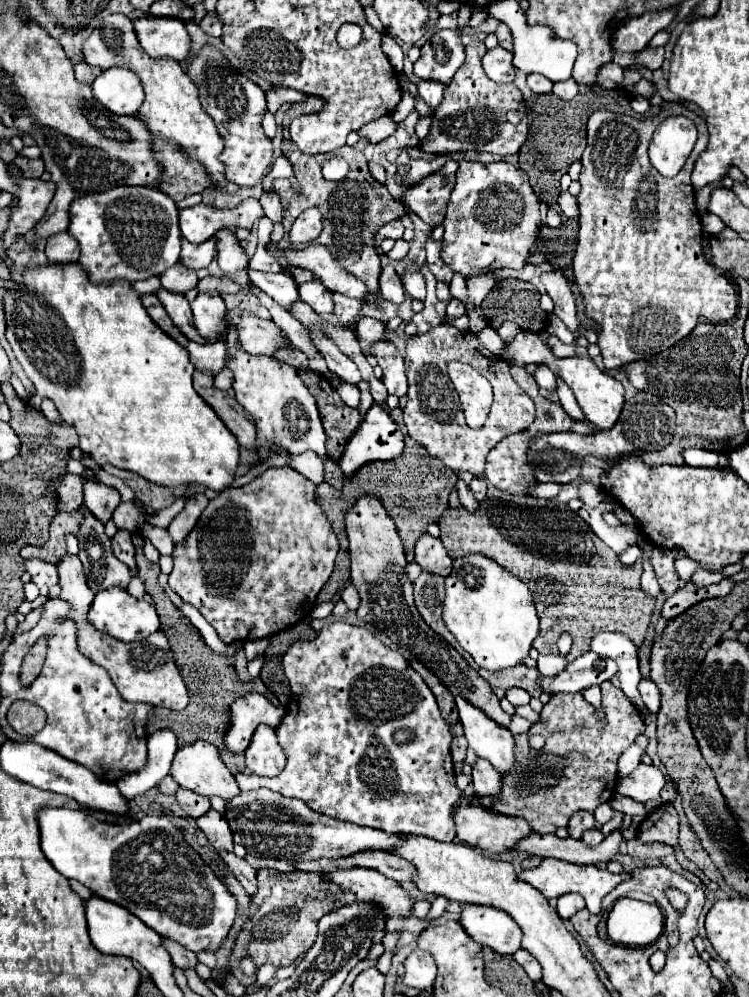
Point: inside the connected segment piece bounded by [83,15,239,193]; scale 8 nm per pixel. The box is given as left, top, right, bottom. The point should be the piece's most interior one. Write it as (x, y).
(171, 107)

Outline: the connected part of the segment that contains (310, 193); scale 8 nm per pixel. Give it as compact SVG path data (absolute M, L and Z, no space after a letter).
M305 97L303 101L295 103L289 107L289 111L283 117L283 145L281 151L283 155L289 159L289 163L293 165L293 173L295 173L295 181L299 183L299 193L293 191L291 183L287 187L275 187L275 191L281 197L283 209L285 209L285 217L283 217L283 227L285 231L291 229L293 221L309 207L319 207L323 213L323 233L313 241L319 243L323 247L329 247L329 251L333 251L335 259L353 275L357 275L361 281L367 283L371 293L377 293L377 275L381 267L365 267L365 255L369 255L369 247L373 247L373 237L375 233L393 219L401 219L403 215L409 213L409 209L391 197L391 193L387 191L385 185L377 183L369 169L367 169L367 159L361 151L355 151L353 147L339 147L335 151L335 155L341 155L347 163L349 163L349 175L347 179L335 183L335 181L325 181L321 175L321 165L325 161L325 155L305 155L297 149L297 145L289 139L289 125L297 115L303 113L313 113L319 111L323 107L323 103L317 97Z

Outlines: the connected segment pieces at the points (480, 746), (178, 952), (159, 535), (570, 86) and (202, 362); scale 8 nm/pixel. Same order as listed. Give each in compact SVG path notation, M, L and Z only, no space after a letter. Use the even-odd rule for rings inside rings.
M455 697L459 719L465 729L469 747L483 759L491 761L501 775L513 767L513 735L507 727L493 723L483 711L473 707L463 697Z
M163 939L163 941L165 941L165 949L169 951L175 967L179 967L181 971L195 969L195 965L199 963L199 961L197 961L197 955L193 955L191 951L185 951L179 943L173 943L171 939Z
M147 525L141 527L143 535L147 535L151 539L151 543L155 545L155 549L161 553L161 555L171 555L175 543L171 539L171 535L167 533L167 529L159 529L159 527L153 527L153 525Z
M567 79L567 81L553 85L553 93L561 99L573 99L577 95L577 89L579 89L579 85L573 79Z
M191 341L185 349L187 349L187 353L193 359L193 365L197 369L211 371L215 375L219 369L225 367L227 347L225 347L223 341L215 341L215 343L209 343L209 345L197 345L197 343Z

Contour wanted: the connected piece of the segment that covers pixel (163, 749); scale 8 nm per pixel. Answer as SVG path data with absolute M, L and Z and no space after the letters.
M159 729L149 735L147 739L147 765L125 779L117 781L119 791L131 801L133 797L149 791L155 787L167 773L177 751L177 739L169 729Z

